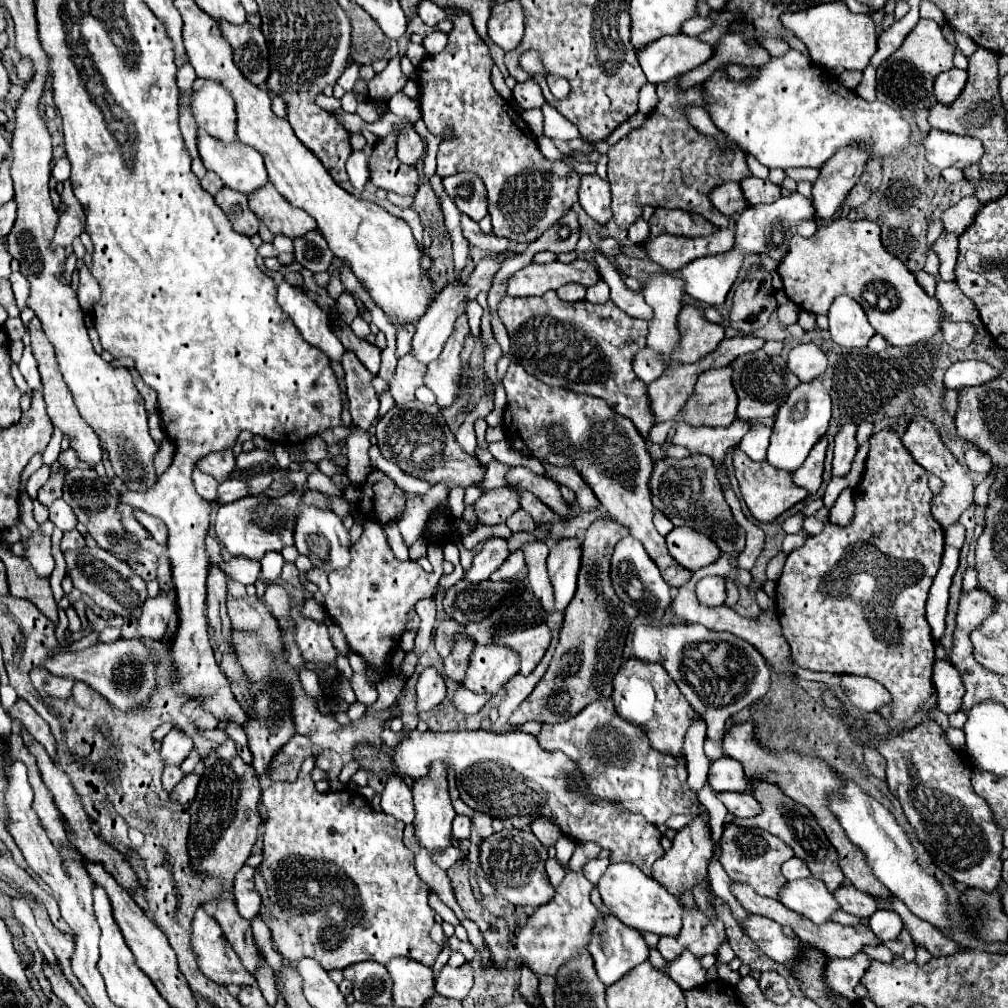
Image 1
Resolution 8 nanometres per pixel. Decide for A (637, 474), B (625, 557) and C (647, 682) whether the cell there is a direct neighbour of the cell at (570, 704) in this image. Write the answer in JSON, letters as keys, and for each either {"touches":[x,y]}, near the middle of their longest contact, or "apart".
{"A":{"touches":[619,523]},"B":{"touches":[612,583]},"C":{"touches":[613,678]}}

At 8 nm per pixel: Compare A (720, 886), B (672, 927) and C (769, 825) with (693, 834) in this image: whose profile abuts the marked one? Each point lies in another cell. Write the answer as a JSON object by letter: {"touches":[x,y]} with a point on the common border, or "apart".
{"A":{"touches":[707,871]},"B":{"touches":[664,887]},"C":"apart"}

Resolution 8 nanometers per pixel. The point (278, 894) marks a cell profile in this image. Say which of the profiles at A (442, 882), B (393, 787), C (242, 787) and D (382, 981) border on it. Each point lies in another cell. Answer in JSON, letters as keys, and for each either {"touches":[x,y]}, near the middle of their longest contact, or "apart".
{"A":{"touches":[413,860]},"B":{"touches":[393,816]},"C":{"touches":[260,798]},"D":{"touches":[364,961]}}

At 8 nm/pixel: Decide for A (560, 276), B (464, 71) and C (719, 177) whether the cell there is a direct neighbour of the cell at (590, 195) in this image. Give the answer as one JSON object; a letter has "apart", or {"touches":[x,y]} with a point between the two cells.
{"A":"apart","B":{"touches":[578,187]},"C":{"touches":[610,203]}}

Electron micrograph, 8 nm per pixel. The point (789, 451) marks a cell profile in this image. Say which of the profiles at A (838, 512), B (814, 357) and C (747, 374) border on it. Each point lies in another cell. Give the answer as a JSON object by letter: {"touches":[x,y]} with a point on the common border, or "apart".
{"A":"apart","B":{"touches":[808,381]},"C":{"touches":[786,398]}}

